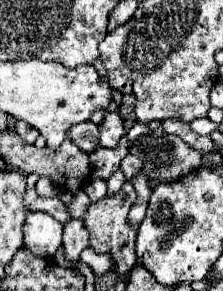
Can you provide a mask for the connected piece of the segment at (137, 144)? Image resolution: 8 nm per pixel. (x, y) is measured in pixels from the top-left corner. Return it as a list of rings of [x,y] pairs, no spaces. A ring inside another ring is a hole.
[[[136,121],[132,125],[132,129],[128,131],[128,141],[130,141],[130,153],[140,157],[140,161],[144,163],[142,173],[148,175],[148,179],[152,179],[152,181],[172,183],[172,181],[178,181],[180,177],[188,175],[190,171],[200,169],[200,165],[202,165],[202,151],[190,147],[180,137],[166,133],[162,127],[150,129],[148,125]]]

